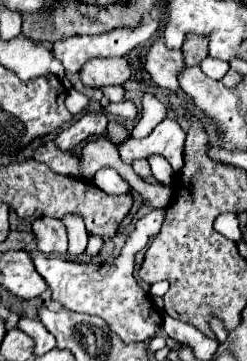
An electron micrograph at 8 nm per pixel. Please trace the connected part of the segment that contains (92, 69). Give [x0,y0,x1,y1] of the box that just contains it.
[79,57,129,87]

